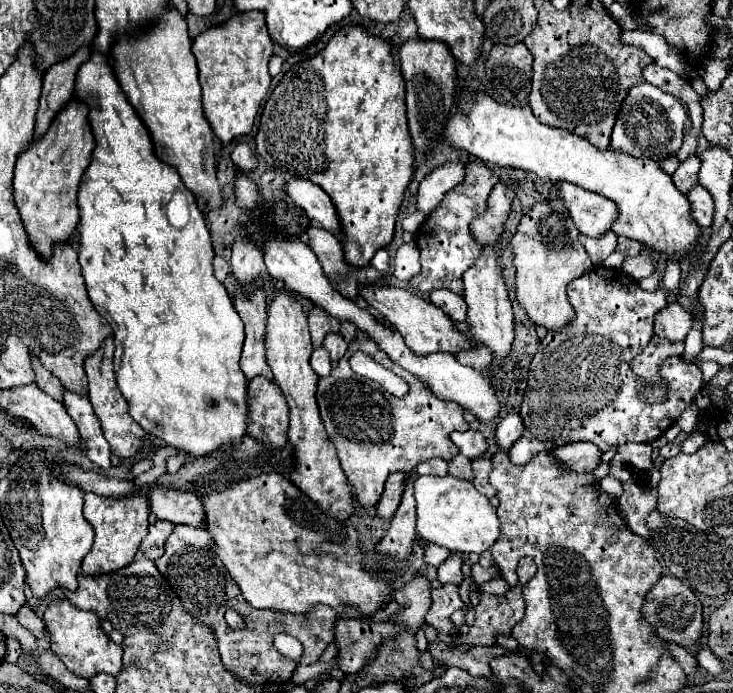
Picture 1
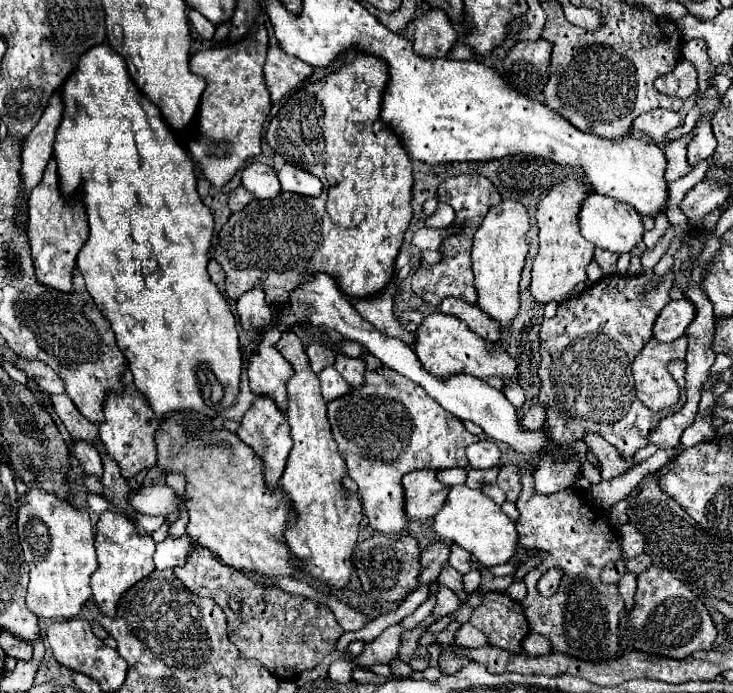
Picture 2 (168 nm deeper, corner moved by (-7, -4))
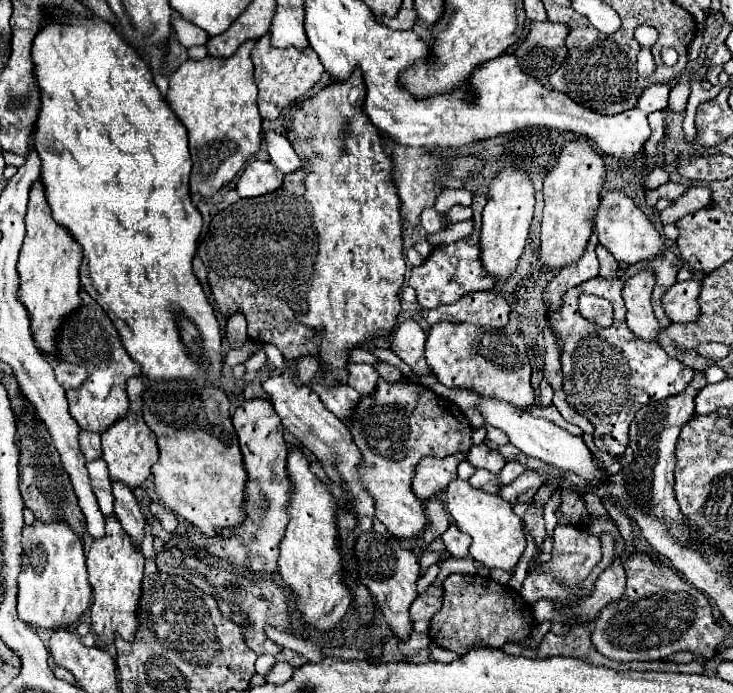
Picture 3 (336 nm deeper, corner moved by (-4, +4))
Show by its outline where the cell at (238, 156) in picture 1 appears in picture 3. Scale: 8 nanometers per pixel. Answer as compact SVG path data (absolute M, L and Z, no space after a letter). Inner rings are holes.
M254 160L242 172L242 176L236 184L236 190L242 198L262 196L262 194L268 194L268 192L274 192L276 188L280 188L282 178L284 178L284 174L274 164Z

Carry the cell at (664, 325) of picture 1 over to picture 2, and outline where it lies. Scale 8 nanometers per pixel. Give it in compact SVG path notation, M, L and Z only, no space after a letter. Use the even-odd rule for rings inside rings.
M687 298L671 300L661 310L661 314L655 322L655 328L653 328L653 336L663 342L677 340L679 336L685 334L687 326L693 322L693 318L695 318L695 306L691 300L687 300Z

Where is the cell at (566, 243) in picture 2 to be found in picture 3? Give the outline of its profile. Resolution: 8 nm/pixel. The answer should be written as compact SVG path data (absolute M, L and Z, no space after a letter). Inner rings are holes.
M576 140L564 146L558 164L544 178L544 216L540 234L540 260L552 270L560 272L572 262L580 260L588 238L594 228L594 212L598 208L600 192L604 184L604 160L602 156L584 140Z

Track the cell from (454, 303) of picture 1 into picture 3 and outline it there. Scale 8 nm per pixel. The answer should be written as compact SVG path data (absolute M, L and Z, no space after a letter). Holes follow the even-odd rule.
M498 290L472 292L460 298L456 304L442 304L434 310L422 310L422 316L428 324L436 322L470 322L478 326L504 328L508 324L510 306Z

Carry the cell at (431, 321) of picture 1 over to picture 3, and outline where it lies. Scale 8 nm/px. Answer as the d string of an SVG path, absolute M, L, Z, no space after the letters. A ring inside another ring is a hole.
M436 322L430 326L424 356L444 386L468 386L482 396L506 400L522 410L534 404L534 390L530 386L530 362L526 356L524 340L520 340L520 336L512 336L488 326Z

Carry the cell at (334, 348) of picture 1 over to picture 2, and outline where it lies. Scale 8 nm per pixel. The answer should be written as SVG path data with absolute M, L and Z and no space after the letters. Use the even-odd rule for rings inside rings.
M339 354L335 360L335 368L353 388L359 388L365 384L365 362L363 360L355 360L355 358Z

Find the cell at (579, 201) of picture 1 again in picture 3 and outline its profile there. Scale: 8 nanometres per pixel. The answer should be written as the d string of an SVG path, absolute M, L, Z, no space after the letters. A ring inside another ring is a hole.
M604 190L600 196L600 204L594 216L594 230L598 234L600 244L618 260L618 262L640 262L650 260L664 252L664 240L652 226L652 222L646 218L646 214L634 204L630 196L618 190Z

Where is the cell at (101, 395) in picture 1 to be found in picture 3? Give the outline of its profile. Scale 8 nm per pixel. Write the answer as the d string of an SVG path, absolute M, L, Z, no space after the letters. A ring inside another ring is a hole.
M130 378L126 382L126 390L128 390L128 398L130 398L130 410L126 412L124 418L120 418L118 422L114 422L112 426L108 426L104 430L104 434L102 434L102 458L108 464L110 480L120 480L128 488L134 490L150 476L150 468L158 460L158 446L156 446L156 436L142 420L142 392L144 392L142 378Z

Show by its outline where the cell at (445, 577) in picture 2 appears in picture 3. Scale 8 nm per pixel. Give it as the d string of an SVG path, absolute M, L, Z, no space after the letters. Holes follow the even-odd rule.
M450 574L444 580L444 606L430 622L430 636L446 636L456 640L434 640L438 646L466 654L474 642L500 648L506 642L518 642L530 636L534 628L532 606L510 588L478 574ZM476 634L476 640L470 640Z

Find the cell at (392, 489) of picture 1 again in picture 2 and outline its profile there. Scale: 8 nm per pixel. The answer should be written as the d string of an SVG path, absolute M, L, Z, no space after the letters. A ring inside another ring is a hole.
M415 470L403 476L405 512L411 520L427 520L443 508L449 486L437 478L437 470Z

